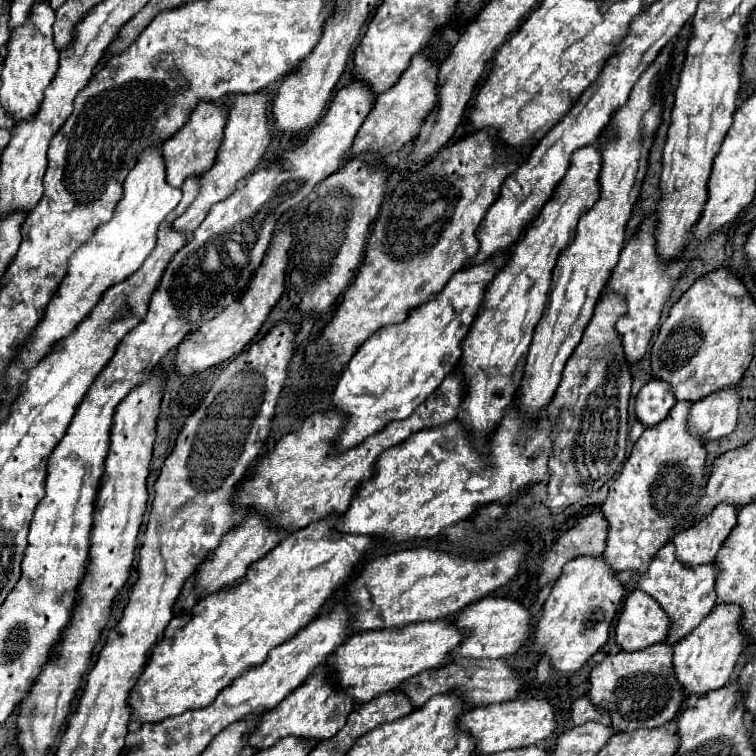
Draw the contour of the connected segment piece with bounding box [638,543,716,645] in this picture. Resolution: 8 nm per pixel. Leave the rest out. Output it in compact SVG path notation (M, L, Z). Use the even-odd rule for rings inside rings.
M666 543L654 555L652 563L648 565L648 571L638 581L638 589L646 591L668 613L668 617L672 621L672 627L670 627L668 637L666 637L668 645L674 645L680 639L684 639L714 609L714 603L716 603L714 579L716 579L714 565L702 565L702 567L682 565L674 555L674 545L672 543Z

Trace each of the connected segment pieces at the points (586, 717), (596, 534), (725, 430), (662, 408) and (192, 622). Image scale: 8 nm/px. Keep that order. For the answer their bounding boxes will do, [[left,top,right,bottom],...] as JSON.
[[572,697,612,727],[538,511,606,587],[688,385,740,441],[636,379,676,427],[130,515,374,723]]

